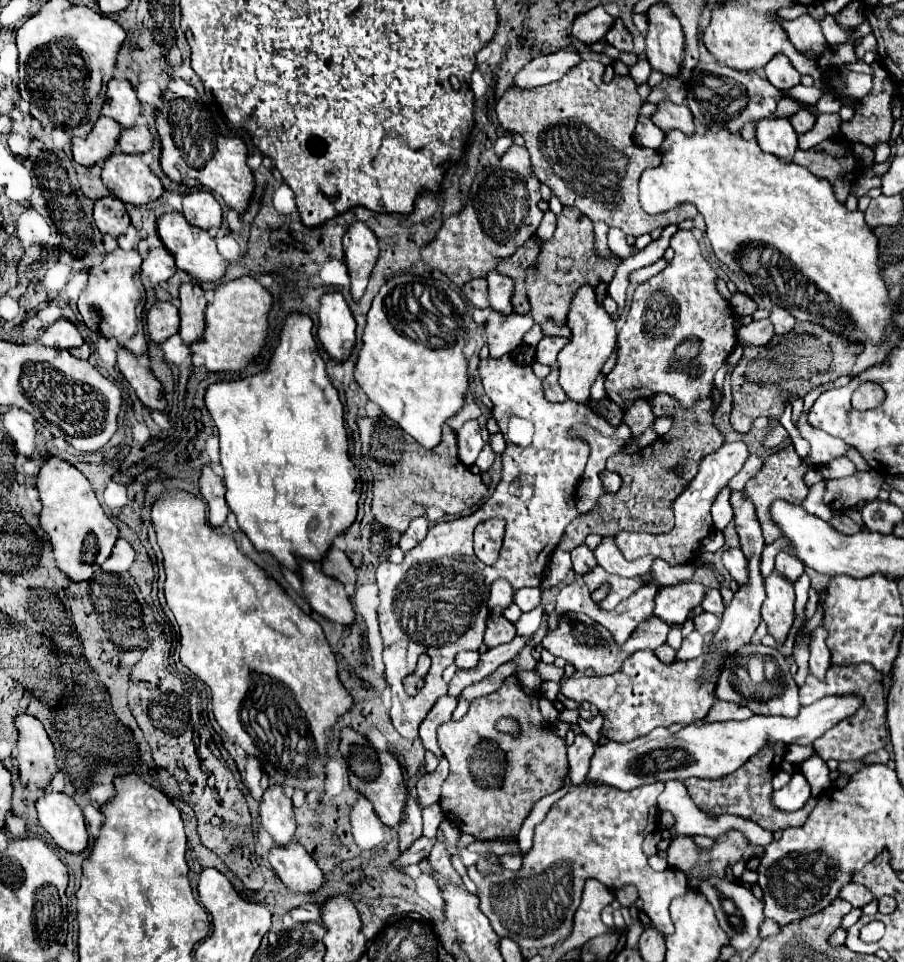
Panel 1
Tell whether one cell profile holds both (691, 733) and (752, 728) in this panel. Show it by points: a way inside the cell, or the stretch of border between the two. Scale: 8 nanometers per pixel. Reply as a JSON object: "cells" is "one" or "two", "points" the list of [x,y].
{"cells":"one","points":[[726,743]]}

